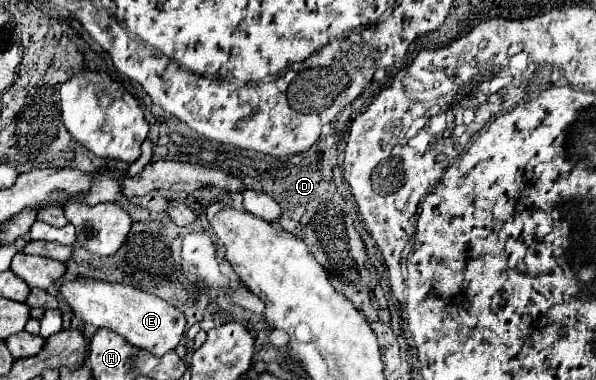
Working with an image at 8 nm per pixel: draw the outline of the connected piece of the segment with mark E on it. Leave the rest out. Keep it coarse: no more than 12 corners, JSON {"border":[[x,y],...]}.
{"border":[[79,278],[61,298],[93,328],[155,356],[185,334],[181,310],[153,294]]}

